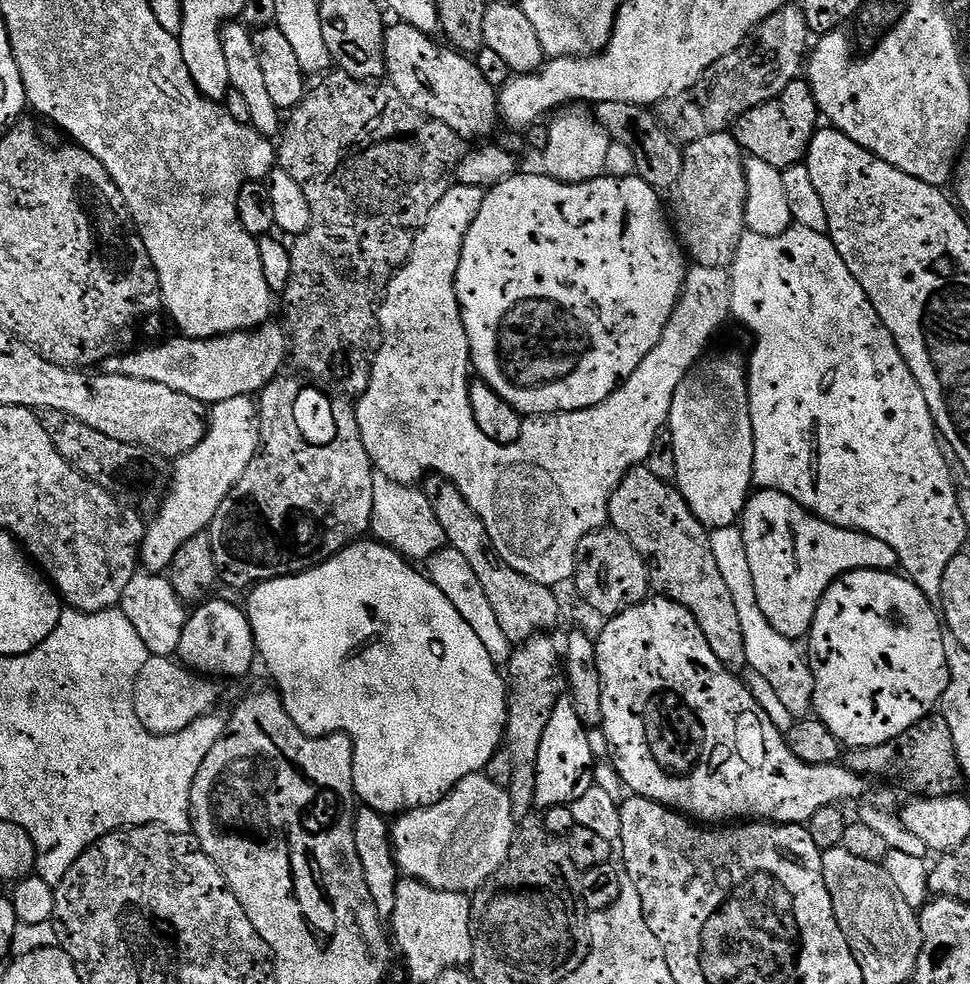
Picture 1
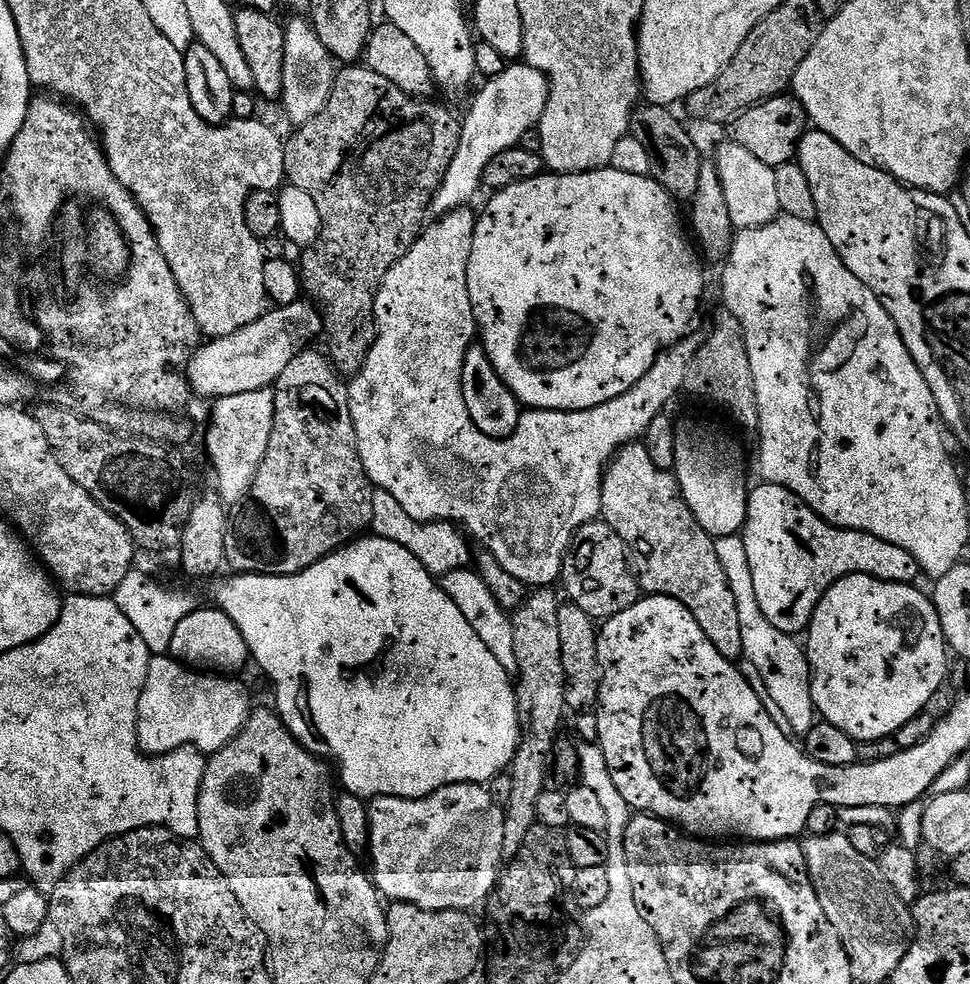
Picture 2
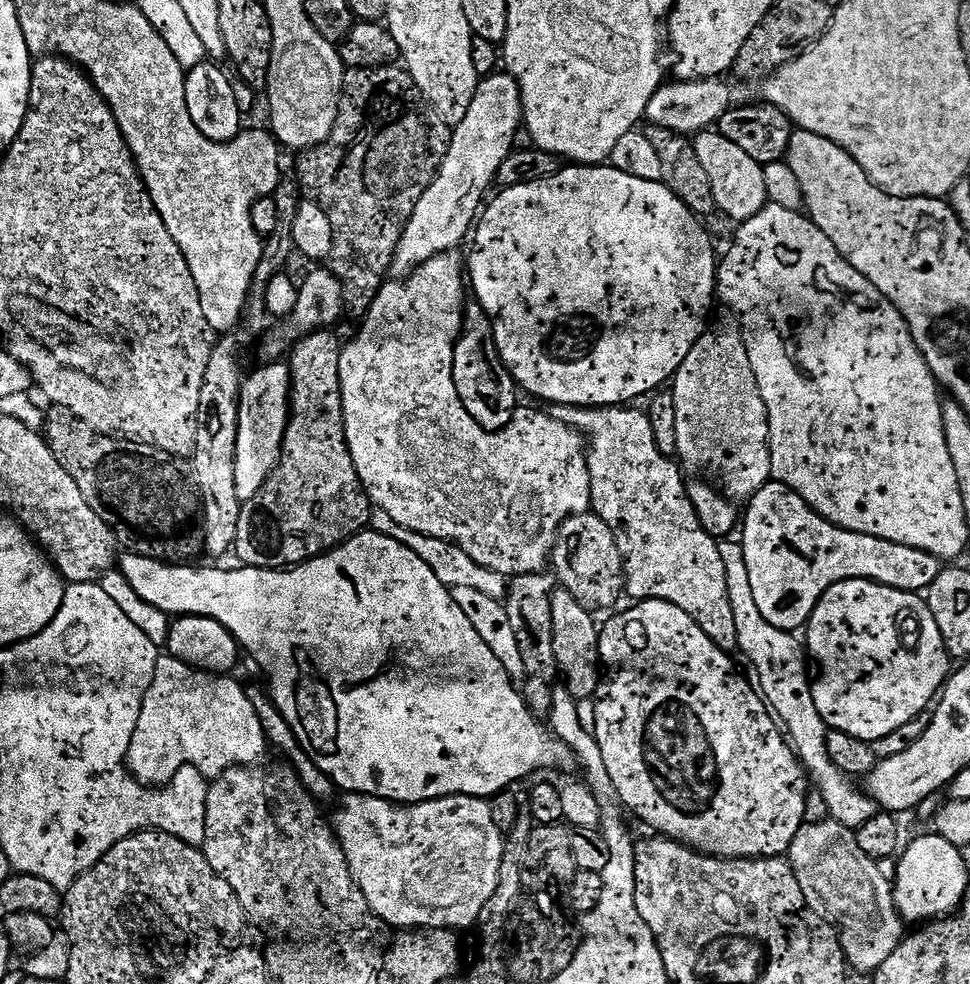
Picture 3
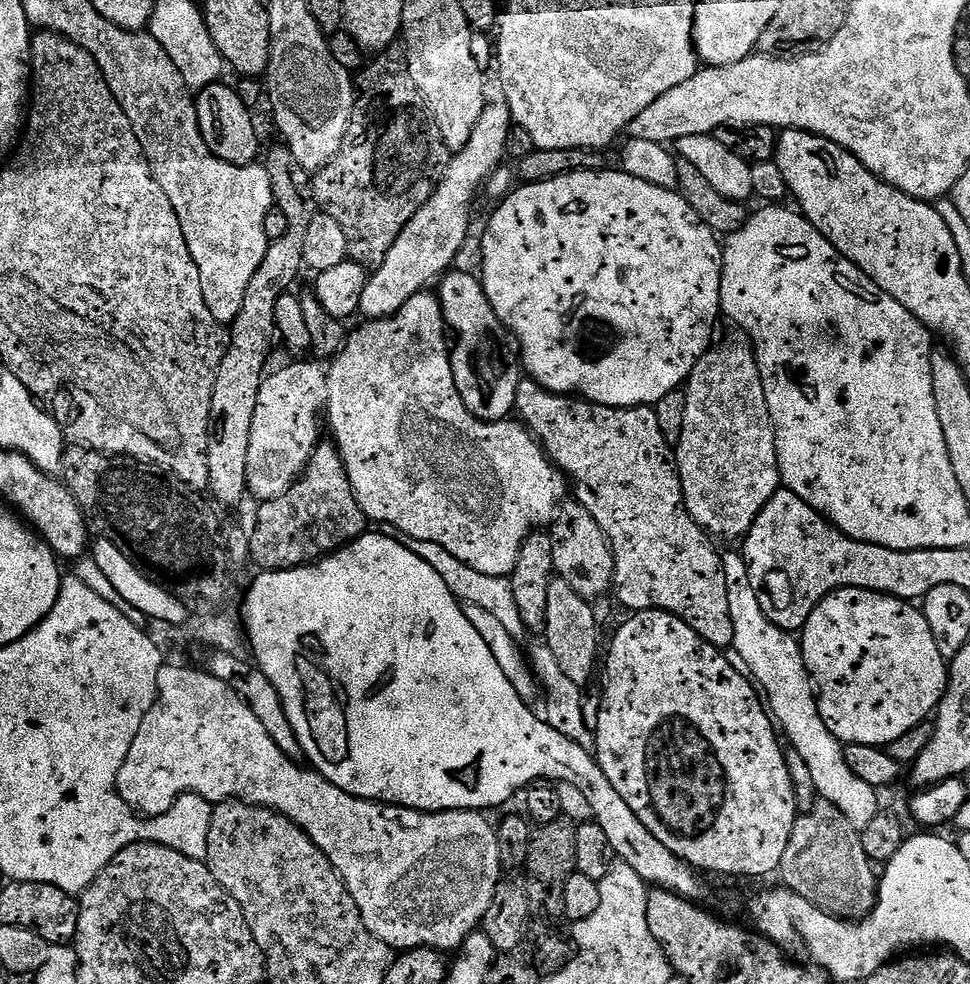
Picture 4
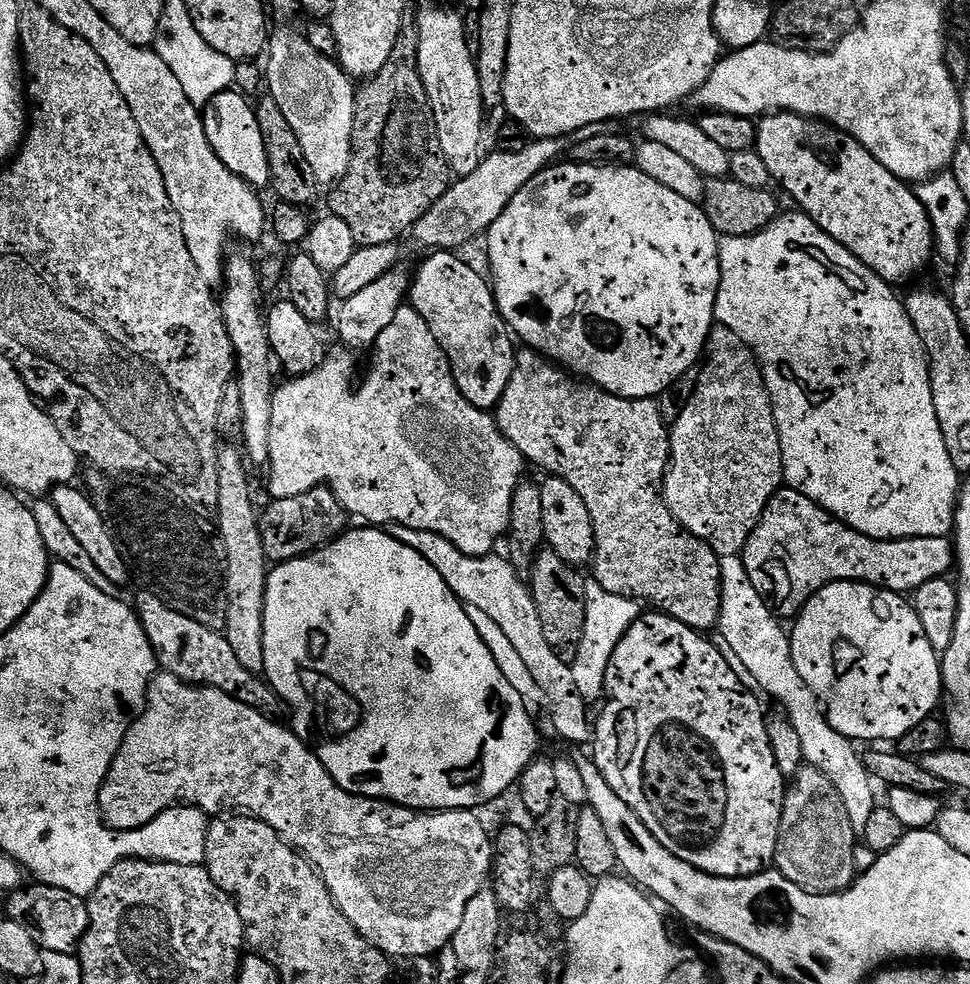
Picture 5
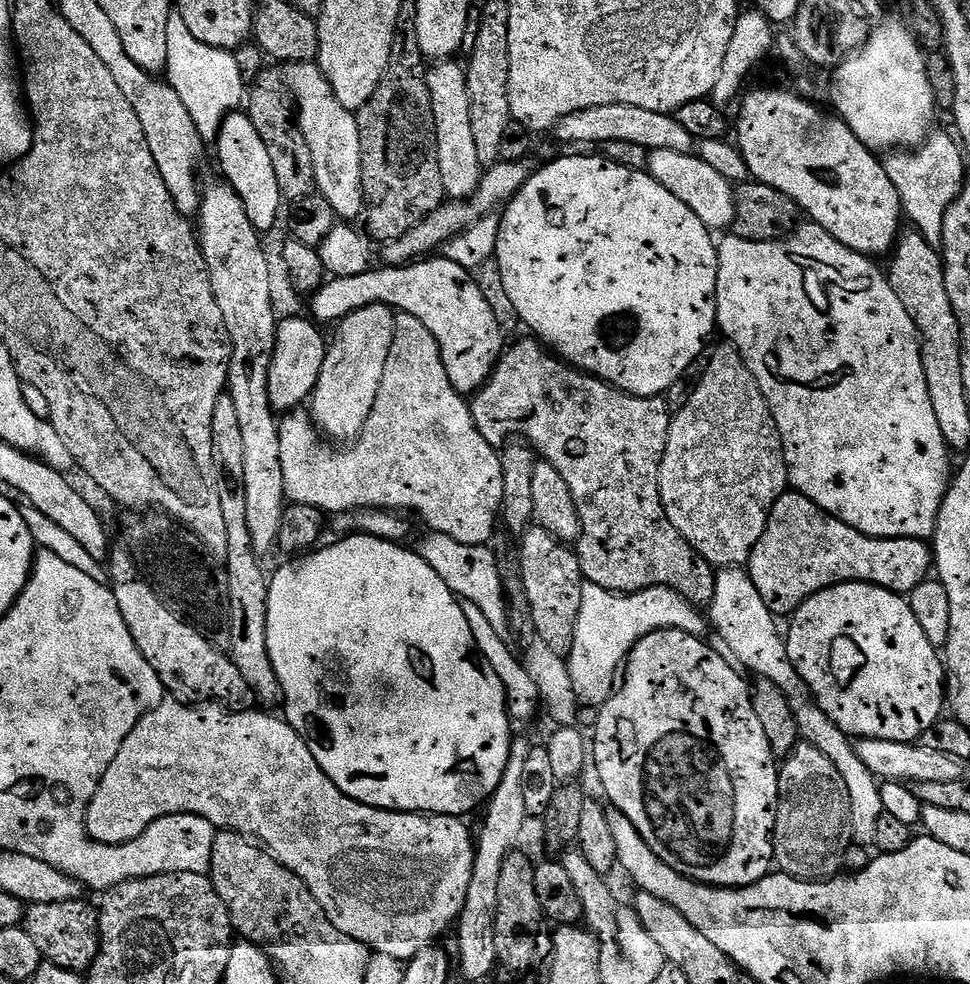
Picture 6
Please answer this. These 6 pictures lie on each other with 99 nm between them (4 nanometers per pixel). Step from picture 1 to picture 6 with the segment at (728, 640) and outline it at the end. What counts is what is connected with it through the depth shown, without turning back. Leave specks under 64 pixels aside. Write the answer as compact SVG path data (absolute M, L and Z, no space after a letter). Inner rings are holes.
M527 339L520 340L517 344L509 343L505 347L504 355L500 357L500 361L496 363L496 368L492 371L492 377L471 397L472 418L474 426L478 426L478 434L482 434L482 438L486 438L486 442L490 442L493 448L500 450L505 447L513 424L525 436L521 437L539 453L543 460L550 462L550 466L554 466L554 470L562 474L566 486L570 486L570 494L574 496L574 506L578 510L580 519L580 539L575 541L574 551L580 559L580 573L584 575L585 581L600 586L606 591L623 594L644 591L654 586L668 587L695 606L711 605L717 569L710 562L706 562L706 558L702 558L702 554L698 554L698 550L694 550L694 546L690 546L690 542L686 542L682 534L678 534L678 530L674 530L674 526L666 518L666 510L662 506L660 497L660 467L668 441L668 427L672 425L672 416L666 400L660 396L631 396L628 392L622 392L612 387L611 384L607 384L605 380L597 380L596 377L569 366L551 351L546 350L545 345L539 339Z

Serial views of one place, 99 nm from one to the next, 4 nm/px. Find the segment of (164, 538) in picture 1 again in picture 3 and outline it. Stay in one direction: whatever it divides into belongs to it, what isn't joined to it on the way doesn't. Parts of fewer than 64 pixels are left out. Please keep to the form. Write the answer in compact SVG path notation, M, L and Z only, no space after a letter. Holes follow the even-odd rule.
M268 362L257 372L249 371L240 386L240 412L238 414L238 442L234 454L234 482L237 483L241 502L254 498L262 490L268 476L278 466L284 450L284 431L288 425L292 374L284 362Z

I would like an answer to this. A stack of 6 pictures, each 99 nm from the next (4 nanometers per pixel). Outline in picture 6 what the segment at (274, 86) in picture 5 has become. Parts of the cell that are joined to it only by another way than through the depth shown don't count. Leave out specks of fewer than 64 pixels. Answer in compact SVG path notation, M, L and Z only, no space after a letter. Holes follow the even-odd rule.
M290 64L283 69L283 73L288 92L292 96L297 121L306 138L306 146L310 146L310 154L314 158L316 192L324 196L326 202L330 202L330 206L334 206L341 221L356 222L356 219L359 216L361 219L366 212L364 187L360 177L362 146L356 113L342 106L342 102L338 102L319 64Z

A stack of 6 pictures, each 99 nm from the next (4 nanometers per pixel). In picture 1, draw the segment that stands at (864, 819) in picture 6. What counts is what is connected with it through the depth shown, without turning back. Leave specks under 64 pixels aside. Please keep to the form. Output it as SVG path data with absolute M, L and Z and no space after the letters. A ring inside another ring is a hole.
M739 527L713 528L710 532L710 550L714 550L714 562L718 562L718 571L726 586L730 589L730 598L738 609L738 626L742 626L742 638L746 642L748 667L753 668L770 682L779 700L790 710L795 718L804 718L813 711L814 678L812 669L803 651L798 649L797 641L786 638L766 622L762 606L758 606L758 594L754 594L754 577L750 574L750 562L746 562L744 534Z

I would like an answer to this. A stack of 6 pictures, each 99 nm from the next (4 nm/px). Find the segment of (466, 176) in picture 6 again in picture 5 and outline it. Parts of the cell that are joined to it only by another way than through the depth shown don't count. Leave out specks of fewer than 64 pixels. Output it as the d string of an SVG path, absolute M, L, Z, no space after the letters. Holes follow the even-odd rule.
M428 8L418 16L418 70L422 78L422 86L428 95L430 110L434 114L434 122L438 130L438 142L442 142L442 154L448 163L449 173L459 178L473 174L482 159L480 143L484 140L484 99L478 86L478 70L476 57L470 36L464 33L464 20L456 12L448 8Z

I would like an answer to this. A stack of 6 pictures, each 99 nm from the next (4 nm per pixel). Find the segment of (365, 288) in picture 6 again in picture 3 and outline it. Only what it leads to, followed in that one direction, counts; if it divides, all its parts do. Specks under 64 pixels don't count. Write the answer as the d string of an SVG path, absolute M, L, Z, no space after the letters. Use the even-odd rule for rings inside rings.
M475 302L465 307L464 329L454 350L454 386L458 386L458 398L462 398L462 406L470 410L470 418L487 432L497 432L512 422L518 407L518 385L500 357L492 317Z

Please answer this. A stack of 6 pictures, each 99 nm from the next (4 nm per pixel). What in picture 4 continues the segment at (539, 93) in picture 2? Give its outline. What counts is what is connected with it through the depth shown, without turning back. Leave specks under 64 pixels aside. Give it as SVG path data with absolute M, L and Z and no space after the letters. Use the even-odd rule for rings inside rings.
M485 103L464 148L453 155L456 157L452 161L447 161L432 197L417 210L414 218L406 222L402 234L398 234L394 246L390 246L386 258L367 277L365 289L360 295L360 316L387 318L393 315L415 292L423 291L432 279L435 281L455 261L462 242L470 234L468 203L475 198L476 191L481 191L491 172L505 159L506 134L513 123L512 111L507 104Z

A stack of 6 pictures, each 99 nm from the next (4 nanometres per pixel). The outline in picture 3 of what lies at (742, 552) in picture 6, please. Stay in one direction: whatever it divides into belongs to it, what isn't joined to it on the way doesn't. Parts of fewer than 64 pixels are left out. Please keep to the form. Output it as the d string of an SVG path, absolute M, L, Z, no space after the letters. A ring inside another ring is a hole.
M731 314L723 315L717 320L715 317L705 327L698 342L694 342L694 350L686 354L686 362L682 362L682 366L670 381L670 391L674 394L674 410L678 410L676 456L685 469L697 468L698 471L712 476L711 483L719 486L723 495L729 498L737 498L736 496L748 498L772 480L768 445L770 422L766 402L762 402L762 390L754 378L754 366L750 366L750 354L746 350L744 330L737 317Z

